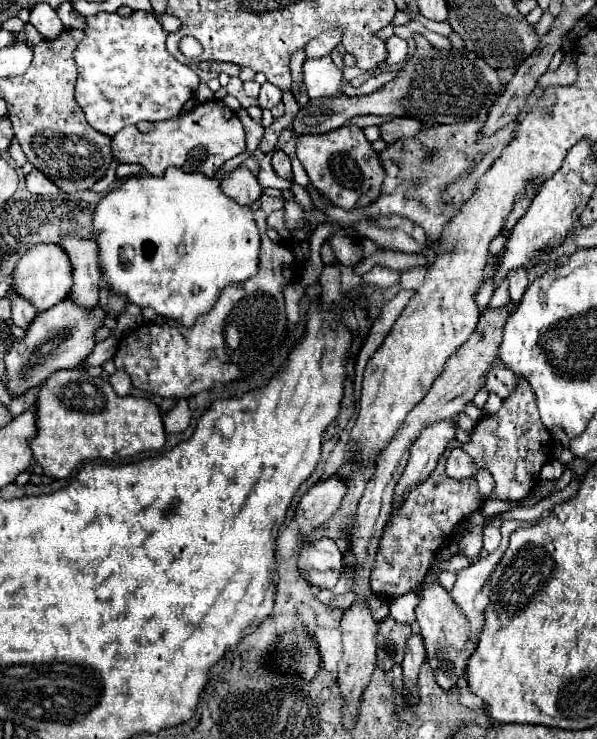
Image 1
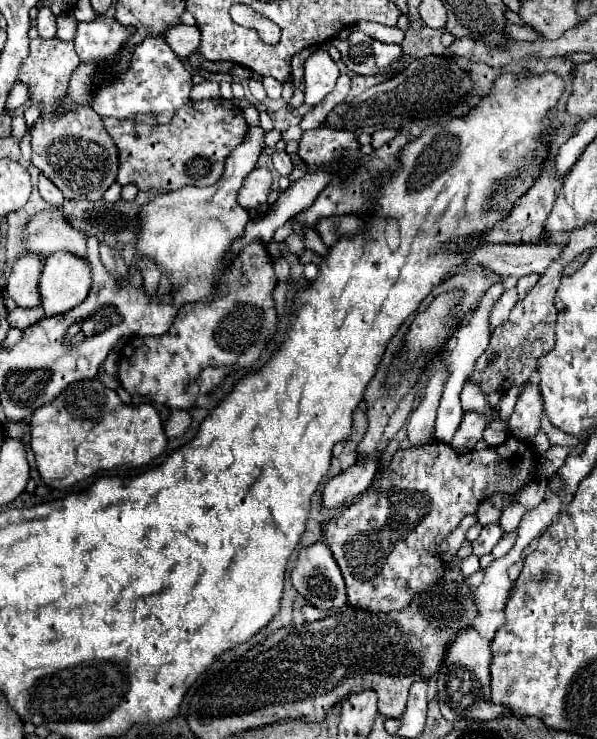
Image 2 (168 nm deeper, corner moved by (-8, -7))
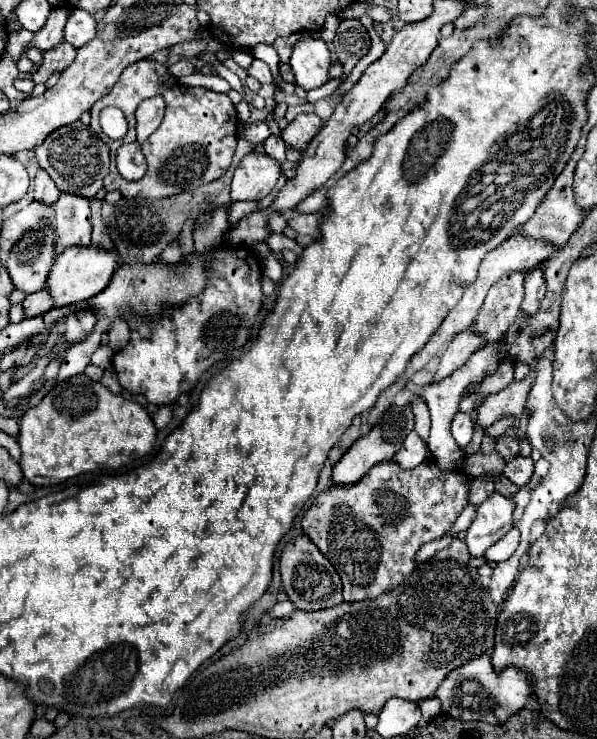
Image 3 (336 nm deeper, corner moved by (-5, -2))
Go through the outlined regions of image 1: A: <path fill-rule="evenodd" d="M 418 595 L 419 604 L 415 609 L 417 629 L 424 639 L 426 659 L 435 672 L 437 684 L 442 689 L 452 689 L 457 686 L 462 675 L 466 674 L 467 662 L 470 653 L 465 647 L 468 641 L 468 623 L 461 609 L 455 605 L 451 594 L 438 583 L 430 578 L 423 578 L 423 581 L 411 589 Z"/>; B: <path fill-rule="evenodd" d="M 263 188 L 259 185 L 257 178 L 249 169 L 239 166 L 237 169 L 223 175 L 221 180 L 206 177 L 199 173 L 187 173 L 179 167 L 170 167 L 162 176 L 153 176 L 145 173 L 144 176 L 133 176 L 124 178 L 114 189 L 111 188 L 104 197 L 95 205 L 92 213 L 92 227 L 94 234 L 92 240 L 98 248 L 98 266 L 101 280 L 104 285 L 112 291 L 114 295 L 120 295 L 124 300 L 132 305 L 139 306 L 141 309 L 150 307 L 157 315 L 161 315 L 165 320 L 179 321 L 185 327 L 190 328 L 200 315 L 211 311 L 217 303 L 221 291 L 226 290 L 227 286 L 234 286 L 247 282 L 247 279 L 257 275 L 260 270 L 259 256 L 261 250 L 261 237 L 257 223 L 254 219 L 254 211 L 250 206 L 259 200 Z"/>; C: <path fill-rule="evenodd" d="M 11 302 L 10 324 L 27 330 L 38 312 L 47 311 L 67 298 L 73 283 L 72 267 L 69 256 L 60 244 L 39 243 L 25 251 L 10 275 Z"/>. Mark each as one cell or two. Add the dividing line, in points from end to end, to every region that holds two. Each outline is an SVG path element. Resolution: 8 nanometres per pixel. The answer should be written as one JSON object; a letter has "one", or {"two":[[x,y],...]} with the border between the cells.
{"A":"one","B":{"two":[[220,180],[219,186],[227,196],[239,204],[249,206]]},"C":{"two":[[11,291],[26,298],[38,311]]}}

